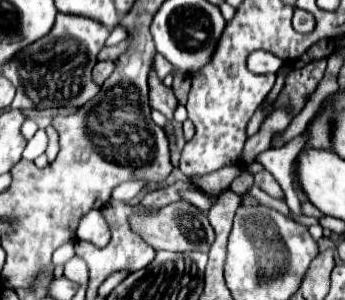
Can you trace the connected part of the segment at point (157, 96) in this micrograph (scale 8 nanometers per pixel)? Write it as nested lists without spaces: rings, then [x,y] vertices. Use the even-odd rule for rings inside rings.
[[[155,68],[149,72],[149,106],[169,118],[169,124],[165,126],[165,130],[171,130],[171,120],[173,120],[173,110],[177,106],[177,98],[173,94],[173,88],[167,88],[159,80]]]

